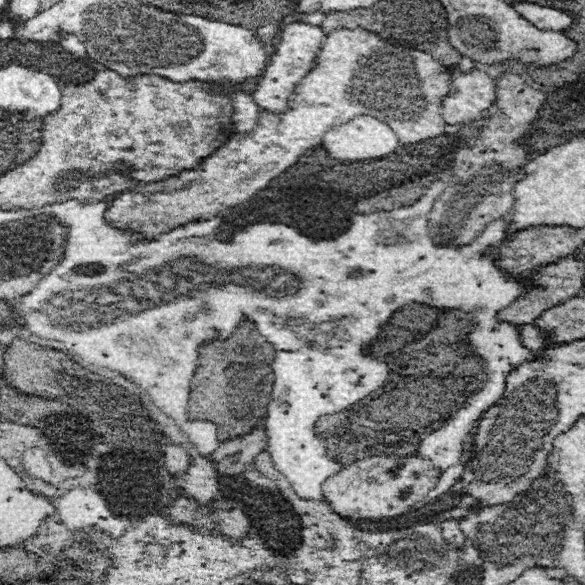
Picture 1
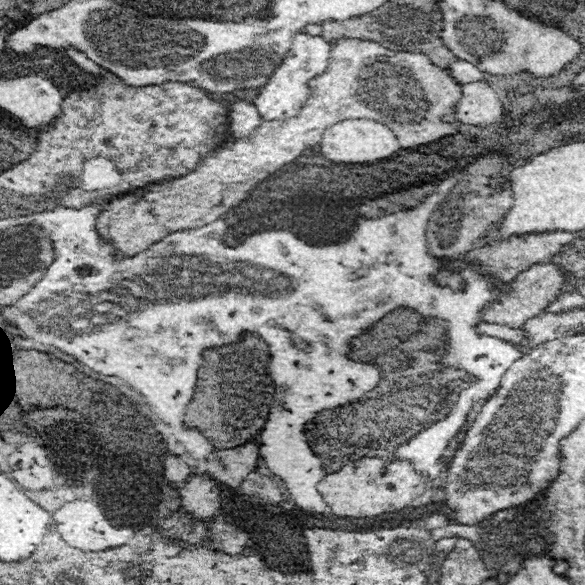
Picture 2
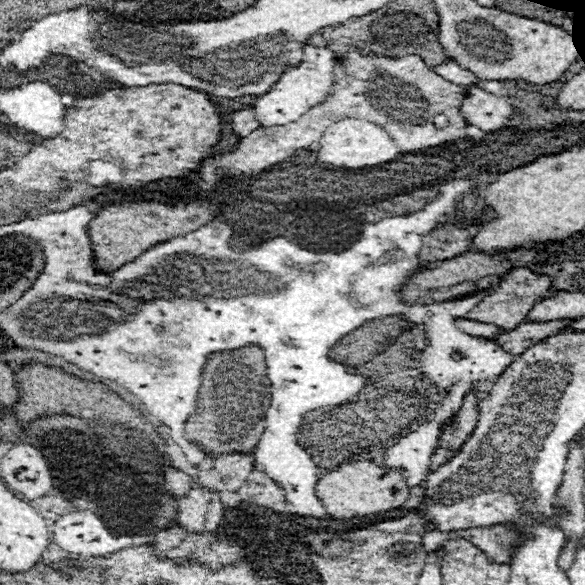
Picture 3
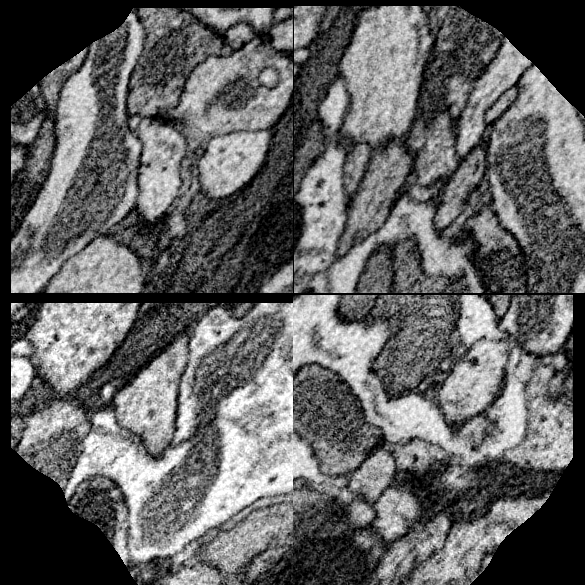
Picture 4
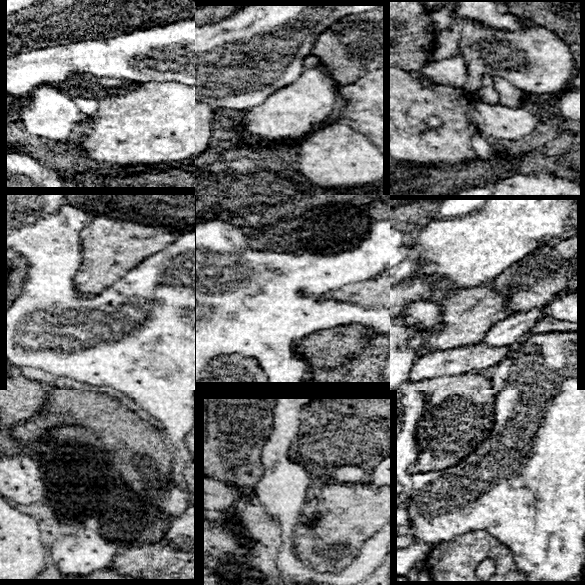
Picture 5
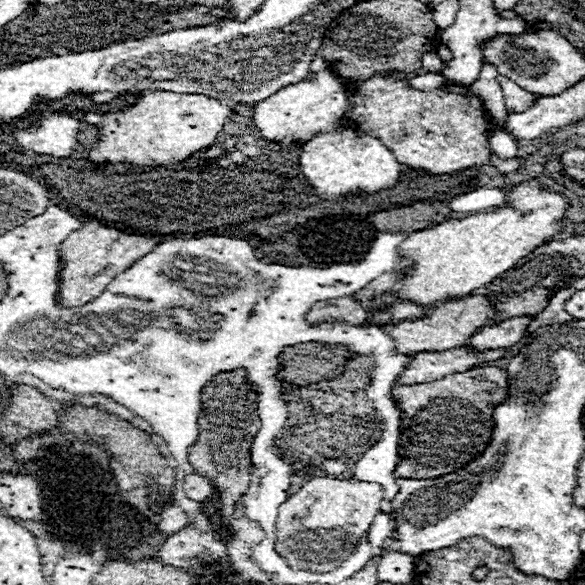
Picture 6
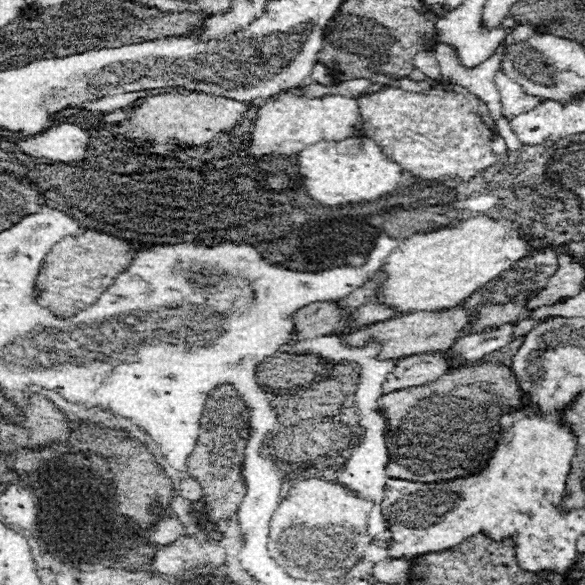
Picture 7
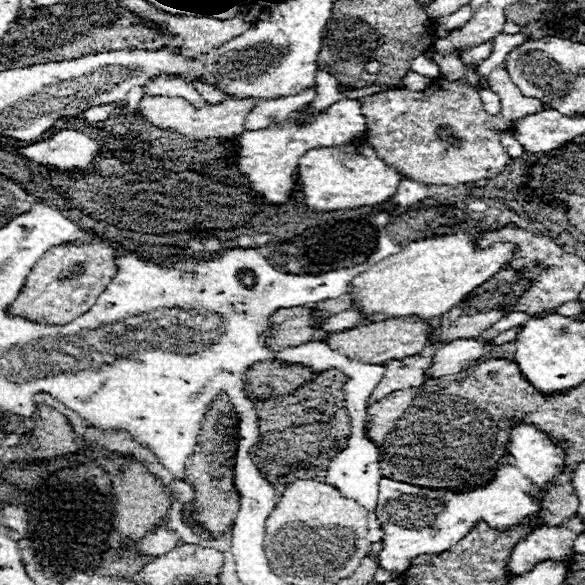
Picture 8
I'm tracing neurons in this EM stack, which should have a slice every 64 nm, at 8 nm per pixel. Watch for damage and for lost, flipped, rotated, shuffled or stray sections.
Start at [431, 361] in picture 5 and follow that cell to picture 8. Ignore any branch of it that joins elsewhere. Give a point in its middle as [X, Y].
[402, 374]

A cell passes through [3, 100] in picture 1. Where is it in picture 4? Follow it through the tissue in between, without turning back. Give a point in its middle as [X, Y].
[93, 183]

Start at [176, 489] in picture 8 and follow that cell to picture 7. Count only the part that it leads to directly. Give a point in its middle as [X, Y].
[190, 489]

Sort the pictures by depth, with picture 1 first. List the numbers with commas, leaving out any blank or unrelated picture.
1, 2, 3, 4, 5, 6, 7, 8

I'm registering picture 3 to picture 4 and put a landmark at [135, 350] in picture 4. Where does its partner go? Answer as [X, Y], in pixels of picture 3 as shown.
[147, 195]

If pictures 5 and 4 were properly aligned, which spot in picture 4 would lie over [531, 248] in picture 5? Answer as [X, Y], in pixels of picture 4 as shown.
[418, 78]

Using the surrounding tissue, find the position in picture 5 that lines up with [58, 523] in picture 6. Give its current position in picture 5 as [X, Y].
[56, 517]

